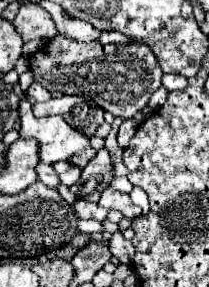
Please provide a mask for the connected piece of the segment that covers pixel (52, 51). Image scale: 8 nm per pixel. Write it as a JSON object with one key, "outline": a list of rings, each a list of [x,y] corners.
{"outline":[[[55,35],[47,45],[43,45],[37,53],[29,57],[29,71],[33,73],[35,81],[41,83],[49,91],[61,91],[67,95],[81,95],[81,97],[87,95],[91,101],[103,107],[103,111],[109,111],[113,115],[127,117],[127,119],[131,119],[137,111],[141,111],[149,103],[151,95],[161,87],[161,77],[163,77],[163,71],[155,55],[149,53],[149,47],[145,45],[137,45],[137,43],[101,45],[99,41],[79,43],[63,35]]]}

